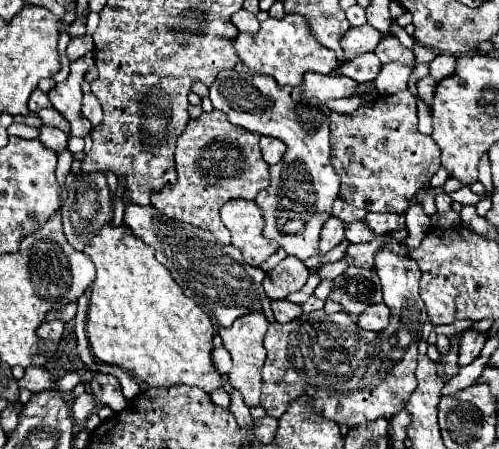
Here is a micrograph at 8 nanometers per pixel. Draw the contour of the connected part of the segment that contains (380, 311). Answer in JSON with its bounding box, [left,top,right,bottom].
[357,302,389,332]

